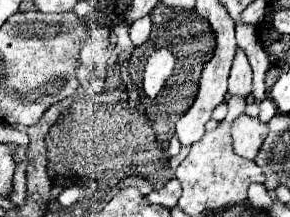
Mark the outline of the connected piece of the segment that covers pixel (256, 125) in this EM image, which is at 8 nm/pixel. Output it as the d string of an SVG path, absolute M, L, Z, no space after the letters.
M239 117L231 129L235 153L245 159L255 159L255 155L259 153L259 147L263 145L263 139L267 137L267 127L269 125L261 123L259 119Z

